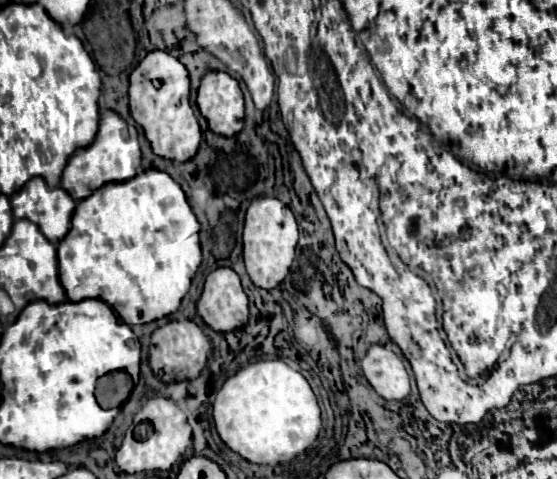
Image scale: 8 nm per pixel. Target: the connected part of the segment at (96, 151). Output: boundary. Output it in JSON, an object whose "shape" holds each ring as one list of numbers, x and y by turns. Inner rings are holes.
{"shape":[[102,112,100,114,100,128,98,134,88,148,80,148,72,154,68,160,64,174,62,174,62,188,68,190,68,194,76,200,88,198,94,190,108,182,124,182,136,176,136,170,140,166,140,146,136,138,136,130,130,128,116,112]]}

